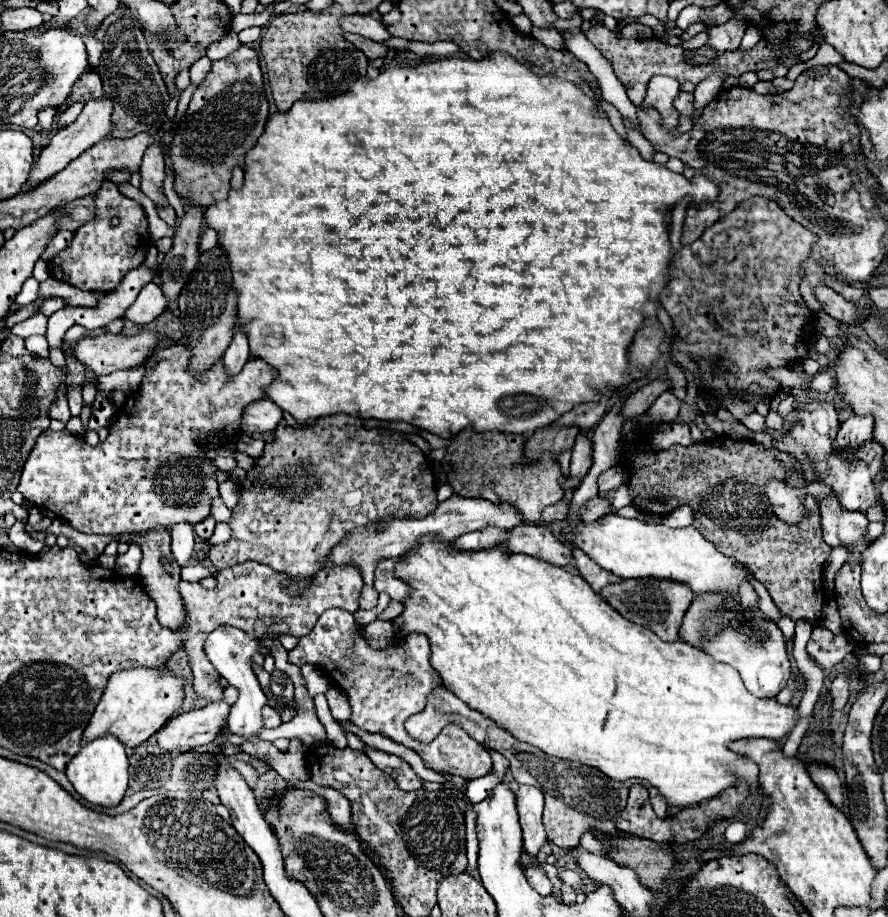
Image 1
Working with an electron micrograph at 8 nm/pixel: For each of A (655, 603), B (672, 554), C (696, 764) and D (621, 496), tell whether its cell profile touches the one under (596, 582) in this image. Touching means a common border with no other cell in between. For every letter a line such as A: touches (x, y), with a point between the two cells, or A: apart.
A: touches (610, 585)
B: touches (598, 563)
C: touches (589, 585)
D: apart

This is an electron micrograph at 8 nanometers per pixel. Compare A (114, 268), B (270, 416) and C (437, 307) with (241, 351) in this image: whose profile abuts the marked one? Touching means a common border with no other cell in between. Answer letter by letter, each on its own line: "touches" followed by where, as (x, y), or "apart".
A: apart
B: apart
C: touches (248, 337)

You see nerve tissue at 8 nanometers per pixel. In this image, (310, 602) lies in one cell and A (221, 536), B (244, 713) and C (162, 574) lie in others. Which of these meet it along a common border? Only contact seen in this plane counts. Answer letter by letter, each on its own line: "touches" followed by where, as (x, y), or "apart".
A: apart
B: touches (237, 627)
C: touches (184, 604)

